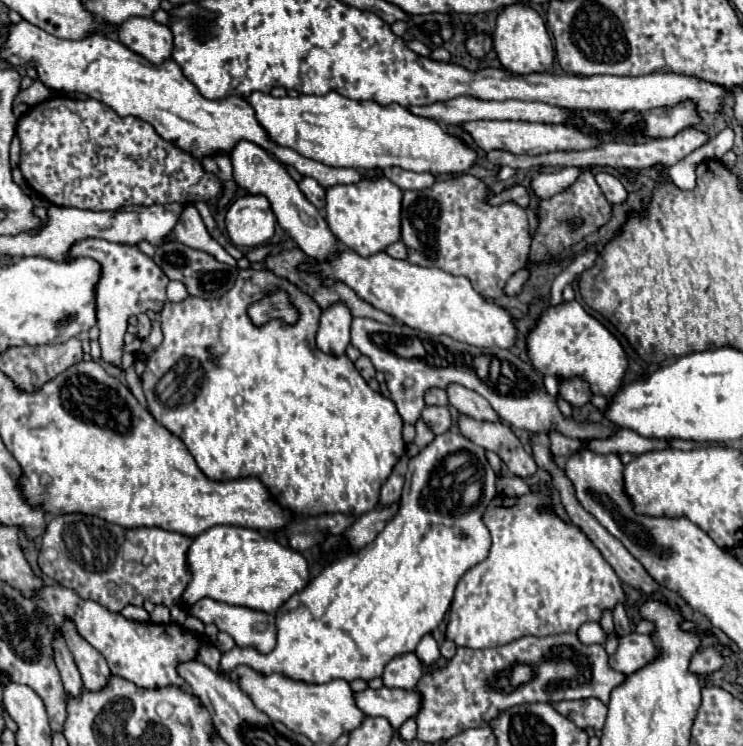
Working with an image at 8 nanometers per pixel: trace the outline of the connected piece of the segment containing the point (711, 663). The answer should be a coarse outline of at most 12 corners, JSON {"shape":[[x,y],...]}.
{"shape":[[711,647],[693,655],[689,671],[699,679],[723,667]]}

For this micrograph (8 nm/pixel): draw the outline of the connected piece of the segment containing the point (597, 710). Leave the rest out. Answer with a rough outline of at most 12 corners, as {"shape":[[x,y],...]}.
{"shape":[[599,699],[561,701],[555,709],[577,727],[601,729],[607,707]]}

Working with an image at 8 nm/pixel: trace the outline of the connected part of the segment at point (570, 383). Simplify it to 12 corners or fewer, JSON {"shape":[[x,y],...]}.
{"shape":[[581,377],[563,379],[559,395],[571,405],[585,405],[593,397]]}

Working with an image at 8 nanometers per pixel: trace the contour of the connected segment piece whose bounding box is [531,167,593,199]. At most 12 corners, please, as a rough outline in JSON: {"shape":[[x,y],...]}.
{"shape":[[563,167],[539,173],[531,189],[541,199],[569,189],[585,169]]}

